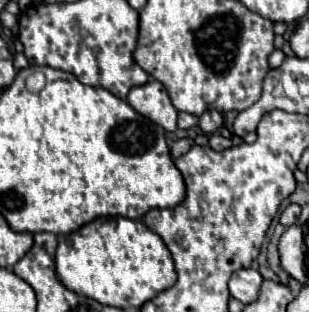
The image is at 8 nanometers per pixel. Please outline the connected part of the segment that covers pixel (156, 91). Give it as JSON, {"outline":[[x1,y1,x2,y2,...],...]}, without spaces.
{"outline":[[148,81,144,85,136,85,128,91,126,99,140,115,152,119,156,125,164,127,166,131,176,129,178,113,162,83]]}

